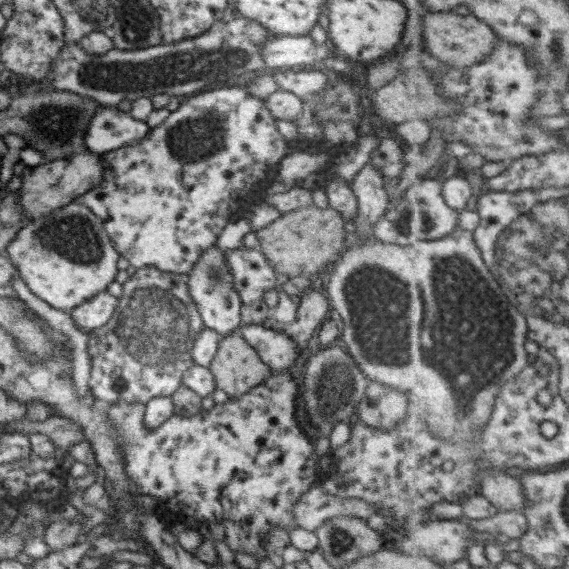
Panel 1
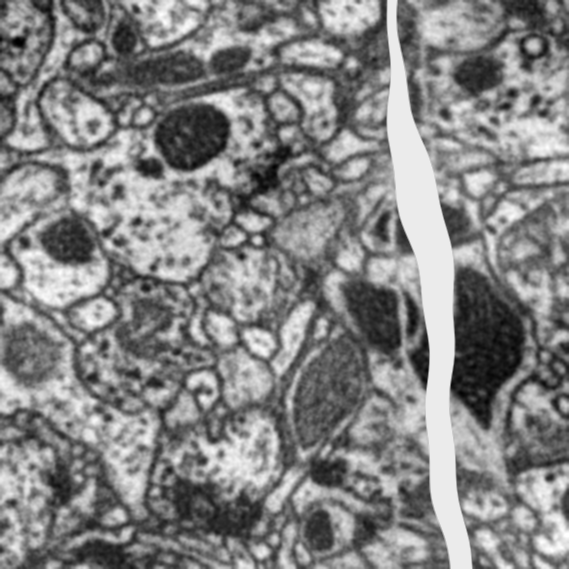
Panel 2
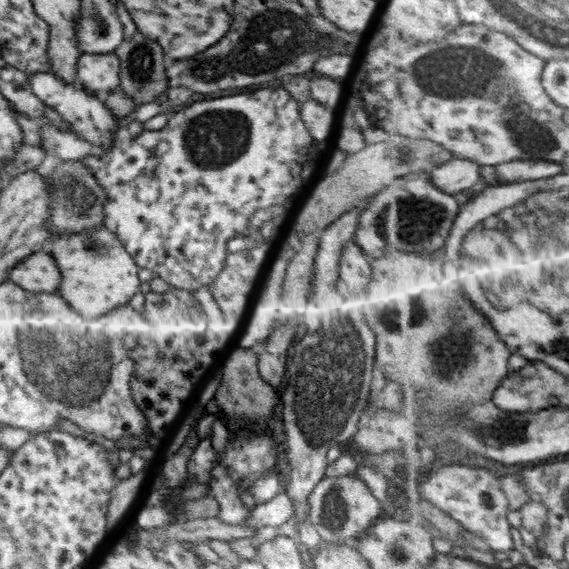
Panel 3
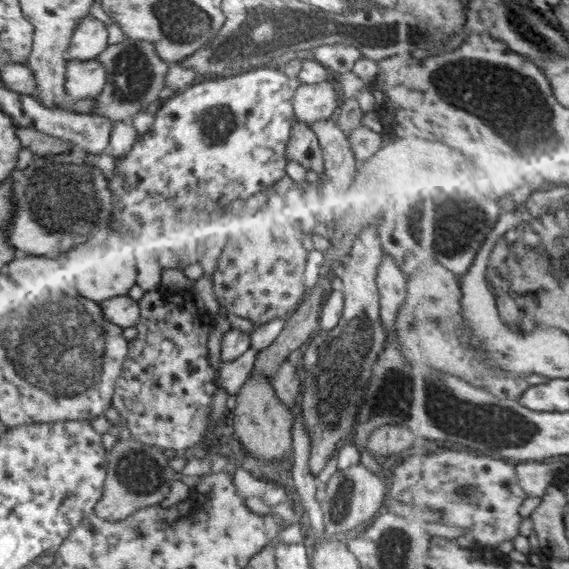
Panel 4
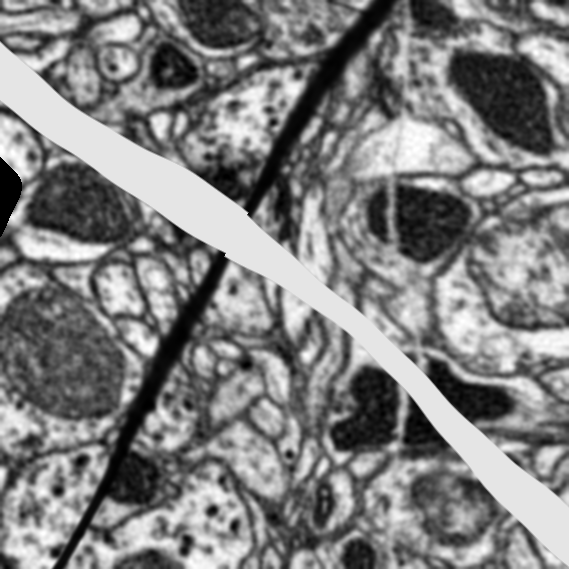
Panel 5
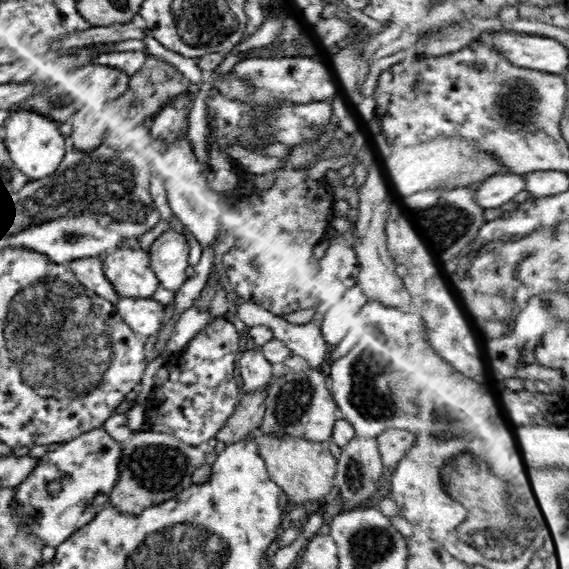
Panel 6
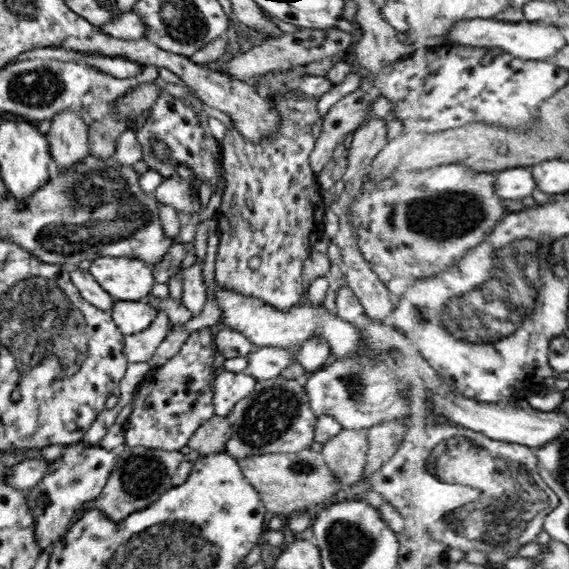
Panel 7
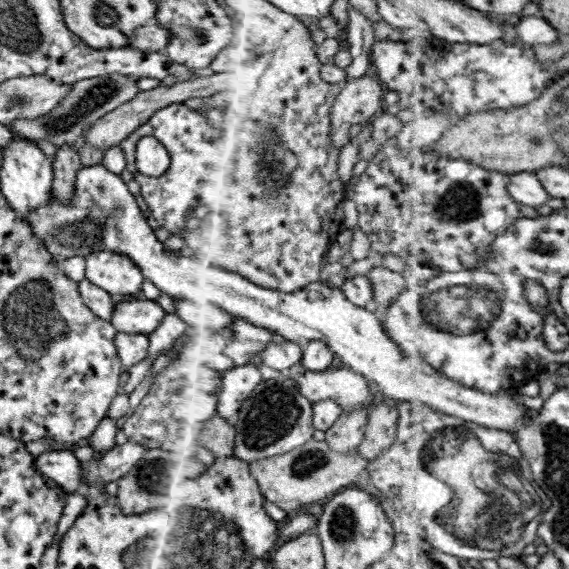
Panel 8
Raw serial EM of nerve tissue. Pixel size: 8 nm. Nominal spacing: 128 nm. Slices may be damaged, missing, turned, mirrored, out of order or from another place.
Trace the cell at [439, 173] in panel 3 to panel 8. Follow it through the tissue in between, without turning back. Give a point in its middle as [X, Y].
[527, 189]

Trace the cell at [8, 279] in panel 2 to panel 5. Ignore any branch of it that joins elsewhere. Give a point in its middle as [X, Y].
[79, 279]

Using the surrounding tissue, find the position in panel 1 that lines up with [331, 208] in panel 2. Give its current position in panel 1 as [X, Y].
[351, 205]

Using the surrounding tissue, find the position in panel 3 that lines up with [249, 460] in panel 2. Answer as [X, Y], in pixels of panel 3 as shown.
[248, 452]

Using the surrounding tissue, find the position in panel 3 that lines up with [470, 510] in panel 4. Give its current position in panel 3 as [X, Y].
[464, 518]

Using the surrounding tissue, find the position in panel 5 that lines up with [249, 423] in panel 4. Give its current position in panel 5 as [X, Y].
[228, 432]

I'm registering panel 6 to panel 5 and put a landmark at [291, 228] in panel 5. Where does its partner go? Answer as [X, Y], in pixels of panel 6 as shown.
[318, 241]

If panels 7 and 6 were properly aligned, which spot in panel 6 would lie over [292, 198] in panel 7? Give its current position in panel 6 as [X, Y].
[307, 191]

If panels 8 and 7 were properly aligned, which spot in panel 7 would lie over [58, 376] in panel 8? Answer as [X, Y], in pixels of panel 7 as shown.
[60, 371]

